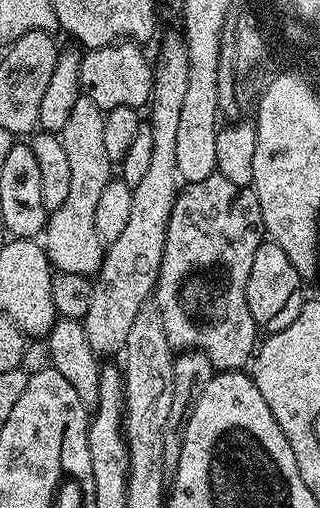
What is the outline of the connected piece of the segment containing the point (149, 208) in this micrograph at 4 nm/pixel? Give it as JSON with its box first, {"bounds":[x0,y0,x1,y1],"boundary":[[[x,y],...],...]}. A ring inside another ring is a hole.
{"bounds":[82,29,189,356],"boundary":[[[177,29],[168,30],[160,42],[156,58],[154,54],[152,67],[150,127],[153,151],[146,165],[146,176],[132,188],[134,204],[130,207],[130,217],[122,236],[107,243],[104,263],[92,284],[90,308],[82,320],[86,340],[90,340],[90,348],[94,348],[97,356],[119,355],[123,351],[126,336],[130,336],[130,328],[134,324],[134,316],[138,316],[138,312],[153,297],[156,288],[162,252],[167,243],[164,241],[168,234],[170,238],[168,221],[172,218],[172,209],[178,206],[178,187],[182,182],[174,144],[178,140],[178,112],[182,112],[182,100],[186,100],[186,80],[189,76],[188,44]]]}

